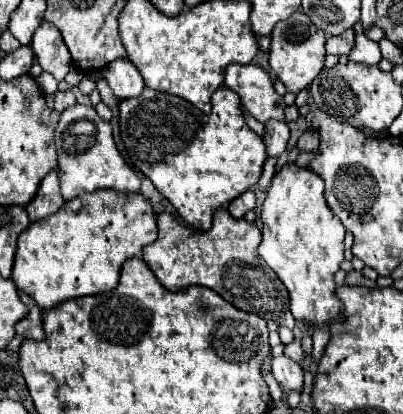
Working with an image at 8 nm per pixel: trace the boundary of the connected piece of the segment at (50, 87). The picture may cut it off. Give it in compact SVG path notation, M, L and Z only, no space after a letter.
M42 72L36 80L38 80L40 88L42 88L46 94L54 94L54 92L58 90L58 82L56 82L50 74L46 74L46 72Z

